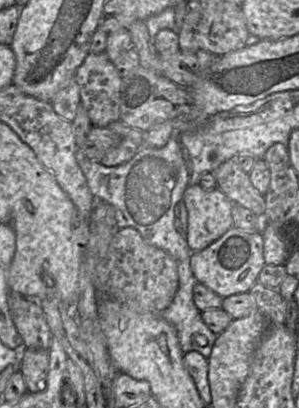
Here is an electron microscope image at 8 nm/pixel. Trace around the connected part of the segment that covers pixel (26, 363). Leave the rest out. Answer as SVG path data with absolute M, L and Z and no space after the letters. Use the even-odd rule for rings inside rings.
M21 349L20 371L24 377L27 391L42 392L46 388L49 365L49 350Z

